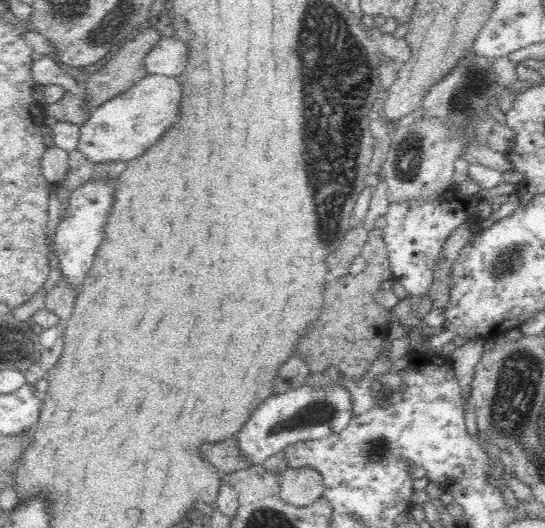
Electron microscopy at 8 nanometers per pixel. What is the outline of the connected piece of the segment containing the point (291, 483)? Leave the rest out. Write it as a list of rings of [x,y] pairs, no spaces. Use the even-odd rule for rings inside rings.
[[[298,468],[279,472],[280,498],[292,506],[308,506],[321,498],[323,476],[314,469]]]

